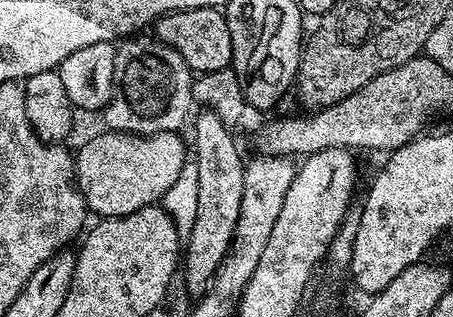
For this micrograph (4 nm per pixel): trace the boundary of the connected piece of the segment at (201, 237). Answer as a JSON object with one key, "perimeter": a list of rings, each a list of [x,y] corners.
{"perimeter":[[[200,111],[196,117],[196,134],[191,144],[196,144],[194,164],[198,167],[198,219],[186,235],[186,246],[182,251],[184,285],[195,295],[208,292],[212,277],[222,263],[232,242],[242,207],[245,158],[240,158],[240,149],[232,138],[233,130],[218,115],[211,111]]]}

